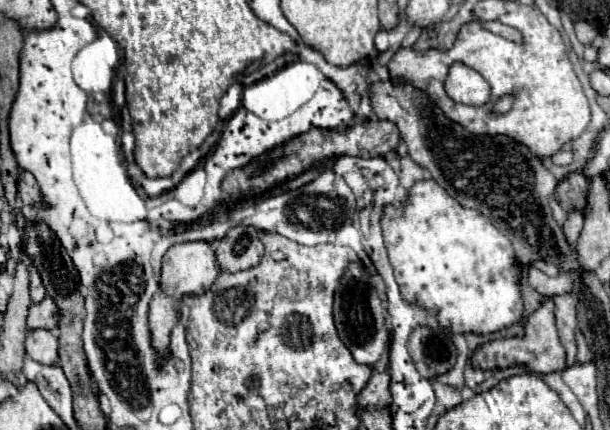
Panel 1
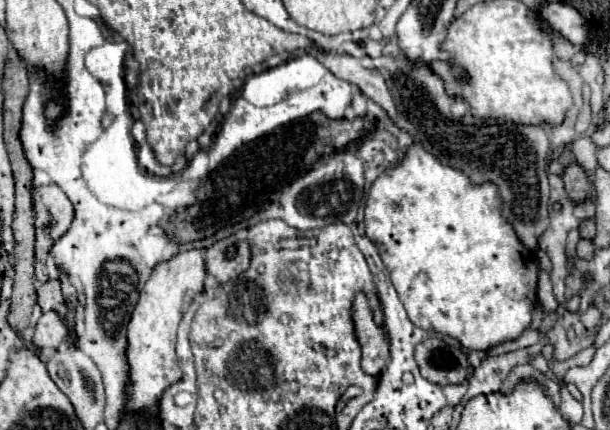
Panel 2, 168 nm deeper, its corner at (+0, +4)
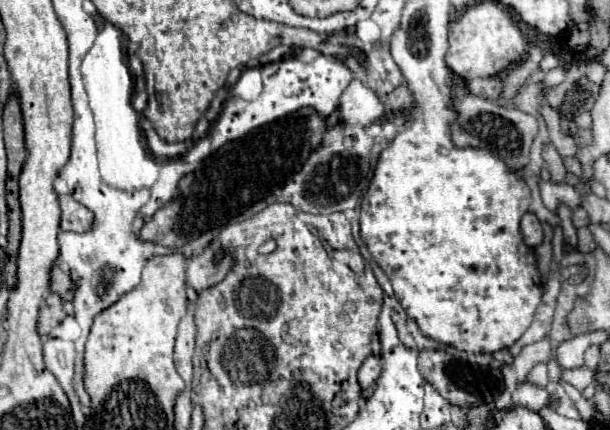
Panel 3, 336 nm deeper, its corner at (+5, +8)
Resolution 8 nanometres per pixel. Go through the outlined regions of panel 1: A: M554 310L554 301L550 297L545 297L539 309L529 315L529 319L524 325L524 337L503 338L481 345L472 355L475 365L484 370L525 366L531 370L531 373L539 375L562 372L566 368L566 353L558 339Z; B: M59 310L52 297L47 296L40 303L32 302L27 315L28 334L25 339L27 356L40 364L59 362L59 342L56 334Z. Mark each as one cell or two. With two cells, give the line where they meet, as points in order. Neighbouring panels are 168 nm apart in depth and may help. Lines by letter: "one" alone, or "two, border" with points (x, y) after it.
A: one
B: two, border (29, 330), (31, 328), (44, 327), (55, 331)

